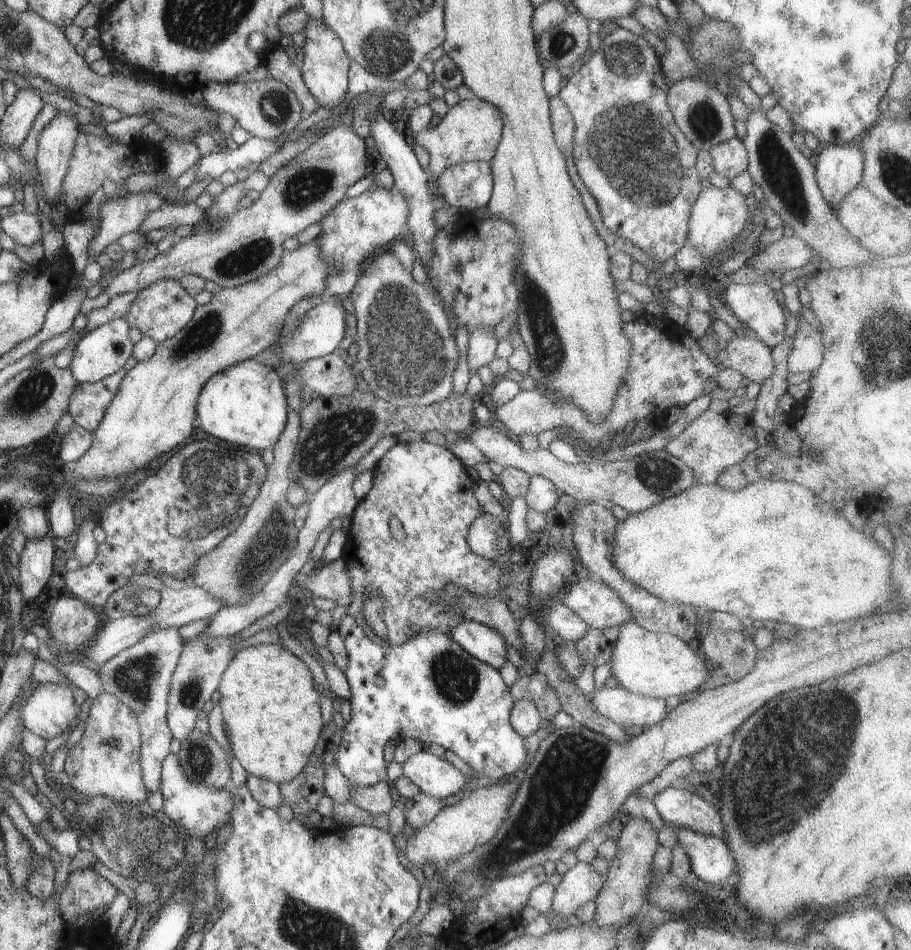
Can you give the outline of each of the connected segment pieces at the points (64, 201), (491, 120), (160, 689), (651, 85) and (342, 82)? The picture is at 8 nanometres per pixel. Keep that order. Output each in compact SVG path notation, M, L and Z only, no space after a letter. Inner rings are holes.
M79 131L74 156L69 160L69 169L62 182L62 194L59 197L60 213L66 216L66 222L69 220L99 221L99 209L103 202L130 196L128 190L124 190L123 187L130 176L134 176L134 173L154 173L164 170L164 161L165 156L160 146L149 143L145 138L136 138L130 144L118 144L118 140L112 140L108 134L99 137Z
M476 95L469 100L459 100L434 128L424 129L415 135L415 144L426 148L430 156L428 181L436 186L440 174L456 164L476 160L491 161L502 138L502 130L502 112L498 112L494 104L488 104Z
M166 628L166 630L154 630L150 632L146 638L142 638L138 644L126 648L122 652L116 654L107 660L100 670L100 678L102 678L102 690L104 693L112 694L124 704L127 704L137 716L138 724L141 730L141 750L140 762L142 772L142 782L151 795L158 791L161 784L161 770L166 755L170 753L170 743L172 742L173 734L167 723L167 708L168 696L170 692L171 678L174 674L174 669L178 666L180 653L183 649L182 636L178 634L179 628Z
M619 27L605 38L602 38L600 48L598 48L596 52L587 55L580 70L568 76L566 86L562 87L558 94L568 105L575 120L574 150L572 150L572 156L578 170L578 175L585 188L596 200L604 226L606 226L612 234L622 236L624 240L628 240L628 242L632 242L634 246L638 246L638 248L642 248L644 252L648 252L648 254L650 254L652 258L656 258L661 265L664 264L666 260L672 258L672 256L685 245L686 236L688 236L688 232L690 232L690 230L688 230L688 220L690 220L691 210L698 195L702 192L702 178L700 174L698 174L695 165L699 152L690 140L684 136L684 132L678 128L670 106L668 106L668 92L669 87L668 84L666 84L663 73L661 56L654 51L654 47L648 43L648 40L646 40L643 35L637 35Z
M308 19L306 28L303 67L301 68L302 76L311 95L317 100L320 106L324 106L326 110L332 110L346 100L346 94L349 86L349 66L350 59L346 49L343 47L342 40L338 34L334 32L328 24L322 20Z

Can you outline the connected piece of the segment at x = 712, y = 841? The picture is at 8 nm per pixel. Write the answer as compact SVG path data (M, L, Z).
M672 824L670 827L677 834L678 844L686 850L692 870L701 882L723 885L736 878L734 854L718 836L700 834Z

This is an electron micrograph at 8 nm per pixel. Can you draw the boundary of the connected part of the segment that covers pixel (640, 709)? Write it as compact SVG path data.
M620 685L594 690L588 697L602 716L625 729L637 726L645 731L668 714L665 699L634 694Z

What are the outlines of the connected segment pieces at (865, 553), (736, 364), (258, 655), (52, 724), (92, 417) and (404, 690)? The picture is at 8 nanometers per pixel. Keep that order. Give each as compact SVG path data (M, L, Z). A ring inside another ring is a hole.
M762 479L732 492L727 488L722 488L717 482L711 485L692 485L680 494L662 500L654 506L642 510L636 514L628 514L624 521L618 522L614 530L614 558L612 566L622 572L624 580L630 580L632 584L638 584L640 588L650 592L664 602L670 604L683 604L704 608L708 612L722 611L734 614L739 618L752 618L752 620L762 620L764 622L774 621L779 625L792 628L822 628L826 624L838 624L846 620L858 620L864 618L866 614L872 614L874 608L882 606L884 602L892 600L892 556L888 554L886 548L882 548L875 538L868 538L863 532L858 532L852 528L846 517L842 516L838 510L834 510L826 500L816 496L812 490L808 490L804 485L782 480Z
M736 337L727 343L727 364L739 372L746 382L762 385L774 374L771 348L763 340Z
M261 643L257 646L244 648L235 654L235 657L226 667L217 689L221 696L219 703L223 714L223 729L225 730L226 736L230 739L231 752L233 756L240 761L240 764L249 775L260 776L260 778L264 780L281 785L282 783L290 782L290 780L296 778L304 770L312 751L316 748L316 743L324 726L324 722L322 722L321 695L314 688L315 685L316 683L312 678L312 673L308 666L306 666L306 663L293 654L292 651L286 650L282 643Z
M71 682L40 683L26 698L22 708L22 722L32 734L48 741L63 732L72 732L80 716L80 706L74 700Z
M122 367L110 376L95 383L82 383L76 386L70 400L68 412L76 424L88 432L94 432L106 414L110 400L116 396L118 388L128 370Z
M346 613L342 616L340 620L343 637L345 640L345 648L347 656L349 657L348 669L346 670L346 678L349 682L349 687L351 690L351 719L346 723L344 727L344 734L342 734L342 740L337 752L337 765L340 772L346 776L346 780L350 782L350 787L359 786L367 787L373 784L378 784L378 782L386 782L389 780L386 774L387 762L384 759L384 746L388 740L404 740L408 738L414 738L414 740L420 740L423 744L438 744L443 746L445 750L451 750L454 754L457 754L468 766L471 766L473 770L480 776L486 776L488 779L498 780L503 776L508 776L514 774L514 772L524 773L529 767L528 759L529 753L526 750L525 735L519 733L515 727L510 724L510 714L515 705L514 697L510 692L510 688L506 686L506 682L502 679L500 671L492 668L489 664L484 664L480 660L475 659L474 656L470 656L458 642L454 642L454 639L446 634L438 632L438 630L430 630L430 632L424 632L421 630L418 634L415 634L406 640L404 644L394 645L380 645L379 643L374 644L371 638L366 636L363 628L360 628L360 624L356 622L354 616ZM377 678L383 679L383 685L379 686L376 683Z

